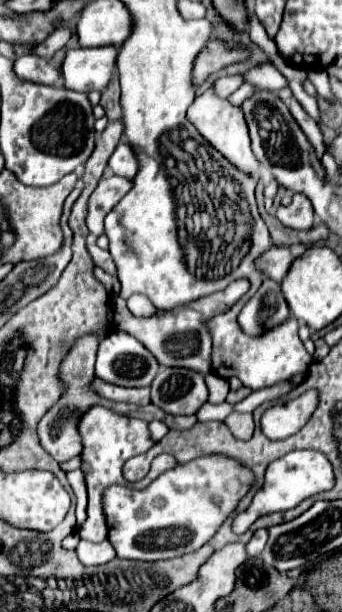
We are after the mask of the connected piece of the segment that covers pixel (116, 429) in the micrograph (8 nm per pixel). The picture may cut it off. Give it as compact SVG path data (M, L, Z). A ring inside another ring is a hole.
M92 407L80 421L78 425L80 435L82 435L82 471L86 473L86 485L88 485L88 519L84 521L82 527L78 527L78 535L86 541L92 543L100 543L106 539L108 535L108 527L106 527L106 517L102 511L102 495L110 485L130 485L132 489L144 489L148 487L160 473L164 473L166 469L176 467L176 463L152 463L150 473L138 481L138 483L126 483L122 477L122 465L140 453L146 453L148 449L154 447L154 441L150 439L150 429L148 423L142 419L128 419L128 417L120 417L112 411L108 411L106 407Z

